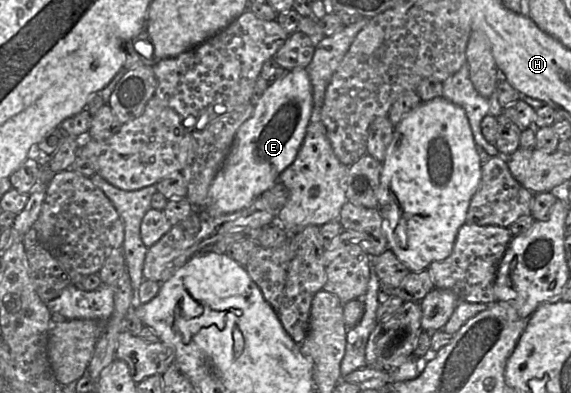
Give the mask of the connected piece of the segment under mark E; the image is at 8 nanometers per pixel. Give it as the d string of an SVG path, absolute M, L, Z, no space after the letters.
M305 68L293 69L282 78L270 84L259 102L254 106L251 117L237 130L230 151L210 185L207 205L204 208L196 209L204 209L209 216L220 216L237 212L248 207L263 192L271 189L278 181L279 175L295 160L305 138L312 108L312 85Z

